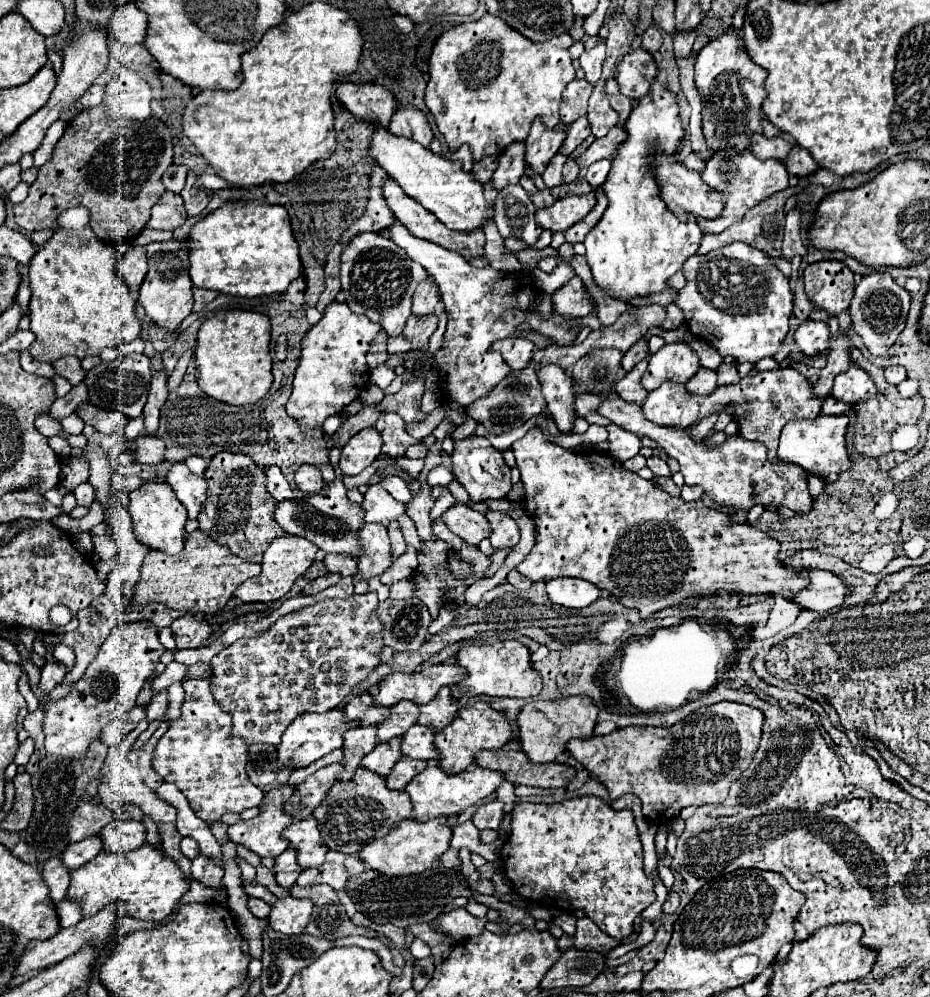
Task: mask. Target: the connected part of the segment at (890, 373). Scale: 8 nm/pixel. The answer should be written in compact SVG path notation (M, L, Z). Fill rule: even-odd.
M888 366L884 368L884 376L890 384L900 384L906 378L906 370L904 366Z

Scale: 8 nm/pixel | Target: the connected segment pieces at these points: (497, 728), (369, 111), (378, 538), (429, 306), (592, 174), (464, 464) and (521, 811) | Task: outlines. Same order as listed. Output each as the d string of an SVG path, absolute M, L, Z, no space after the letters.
M484 700L468 704L458 712L458 716L452 720L450 726L436 732L436 748L440 750L440 766L444 768L446 774L464 772L468 766L474 764L474 756L480 750L498 750L504 744L508 744L512 736L514 736L512 726L502 712L494 710Z
M336 82L336 96L356 118L376 120L384 128L388 128L390 116L396 110L392 92L374 82Z
M364 524L360 530L360 540L364 546L364 554L358 558L358 574L362 578L372 578L382 574L392 564L392 546L382 524Z
M420 282L412 296L412 314L416 316L430 316L436 314L440 308L440 292L434 282Z
M602 158L598 162L594 162L592 166L588 166L588 174L586 174L586 180L592 184L592 188L598 188L600 184L604 184L606 176L608 176L608 170L612 166L612 160L610 158Z
M468 436L460 442L456 442L454 452L452 452L452 460L454 460L454 470L452 472L458 478L458 482L466 488L472 502L482 502L482 500L488 500L488 498L500 500L500 498L506 498L506 494L510 492L510 488L512 488L510 468L504 464L502 452L494 450L492 444L488 442L488 438Z
M598 796L558 804L518 802L512 810L512 832L502 848L506 876L520 896L534 902L558 902L558 908L564 910L580 908L602 932L618 940L632 932L634 918L656 900L654 882L644 874L642 856L632 810L616 812Z

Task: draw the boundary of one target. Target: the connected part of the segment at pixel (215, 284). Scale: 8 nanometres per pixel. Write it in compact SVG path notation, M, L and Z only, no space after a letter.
M226 202L192 226L186 248L194 286L230 296L280 294L286 292L292 280L302 276L298 244L292 242L290 218L280 204Z

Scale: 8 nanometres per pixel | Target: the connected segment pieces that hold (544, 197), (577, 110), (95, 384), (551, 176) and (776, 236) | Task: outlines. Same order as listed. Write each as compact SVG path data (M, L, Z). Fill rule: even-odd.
M548 188L538 190L536 194L532 194L532 196L530 196L530 200L534 202L534 206L536 206L536 208L544 208L544 206L548 206L548 204L552 204L552 202L554 202L554 198L552 198L552 194L550 194L550 190L548 190Z
M586 78L572 80L566 86L562 94L562 106L560 106L560 118L564 124L572 124L580 116L586 116L590 92L592 92L592 84Z
M146 354L120 356L114 362L102 362L86 372L84 384L88 386L88 402L102 410L120 410L128 418L142 416L142 408L148 398L152 380L152 364Z
M556 154L556 156L548 162L546 170L542 172L542 180L544 180L544 184L546 184L548 188L554 188L554 186L562 184L562 166L564 166L564 162L566 162L566 156L564 156L564 154Z
M790 186L770 198L766 198L764 202L760 202L758 206L754 206L740 222L736 222L732 228L726 228L724 232L720 234L704 234L702 242L700 242L700 254L708 254L710 250L716 250L724 244L732 244L732 242L746 242L750 246L756 246L758 250L766 252L768 256L780 256L780 242L782 242L782 234L784 234L784 202L798 194L802 188L800 186Z

